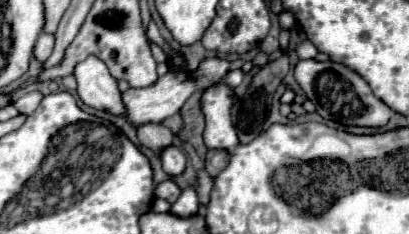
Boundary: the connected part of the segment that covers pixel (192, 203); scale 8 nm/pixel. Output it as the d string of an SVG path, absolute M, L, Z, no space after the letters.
M187 186L177 198L177 202L171 206L171 212L177 216L193 216L197 214L197 208L199 208L199 200L197 200L195 186Z

